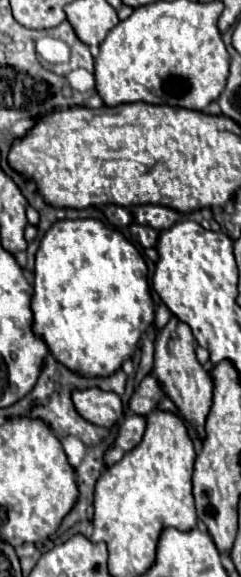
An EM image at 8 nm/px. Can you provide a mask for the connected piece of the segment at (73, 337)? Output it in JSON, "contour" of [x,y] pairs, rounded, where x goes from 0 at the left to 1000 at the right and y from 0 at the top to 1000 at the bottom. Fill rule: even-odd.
{"contour":[[[261,381],[228,385],[178,409],[145,444],[145,489],[137,489],[137,572],[162,579],[220,617],[286,641],[344,652],[444,652],[502,638],[585,579],[635,558],[643,537],[610,489],[610,458],[577,433],[477,395],[436,392],[419,381]]]}

